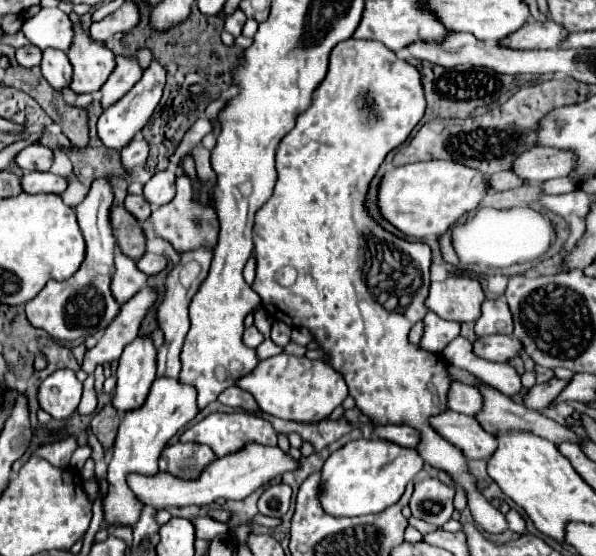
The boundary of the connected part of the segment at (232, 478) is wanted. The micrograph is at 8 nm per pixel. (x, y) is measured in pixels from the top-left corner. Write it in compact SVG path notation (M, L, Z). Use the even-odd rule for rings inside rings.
M245 443L243 451L225 455L209 463L205 471L197 479L181 479L177 475L129 475L127 483L133 493L137 493L137 499L141 499L143 505L167 509L167 507L185 507L185 505L211 505L217 499L233 499L241 501L259 487L267 487L273 479L277 479L283 473L297 471L301 463L293 459L289 453L281 451L279 447L261 447L261 443Z

